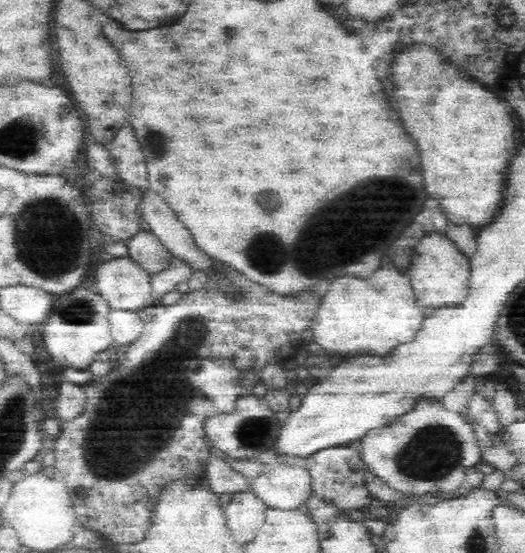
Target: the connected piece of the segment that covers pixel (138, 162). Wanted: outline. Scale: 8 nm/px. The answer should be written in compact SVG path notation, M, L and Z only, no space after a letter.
M130 126L122 128L105 147L113 158L117 177L130 188L137 188L142 193L151 190L148 182L146 156L138 144Z

